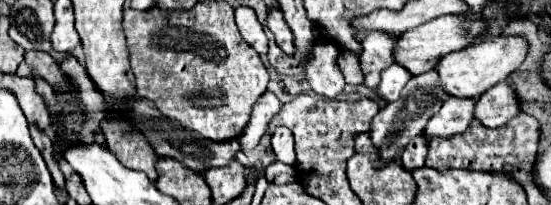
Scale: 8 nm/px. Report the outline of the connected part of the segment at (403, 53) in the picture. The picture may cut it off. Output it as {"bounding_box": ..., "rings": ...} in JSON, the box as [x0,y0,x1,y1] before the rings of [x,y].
{"bounding_box":[393,16,485,76],"rings":[[[439,16],[439,18],[433,18],[425,24],[421,24],[419,28],[413,28],[413,30],[407,30],[407,32],[399,34],[397,44],[393,48],[393,58],[409,74],[417,76],[417,74],[423,74],[427,70],[433,70],[437,60],[443,58],[445,54],[457,52],[459,48],[465,48],[467,44],[473,44],[477,40],[477,34],[481,34],[483,30],[485,30],[483,20],[471,22],[471,30],[465,32],[463,30],[463,16]]]}

